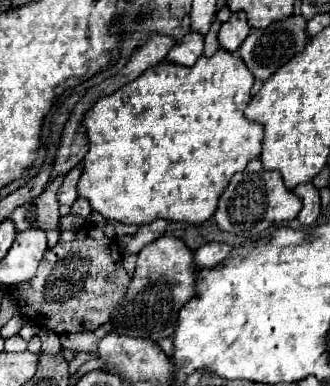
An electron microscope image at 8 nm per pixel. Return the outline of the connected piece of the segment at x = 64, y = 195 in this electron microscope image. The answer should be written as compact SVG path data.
M76 165L76 169L72 169L68 173L68 177L64 177L64 183L62 187L58 189L58 201L60 205L72 205L76 199L78 199L78 191L76 191L76 185L80 181L80 175L82 175L82 165Z

